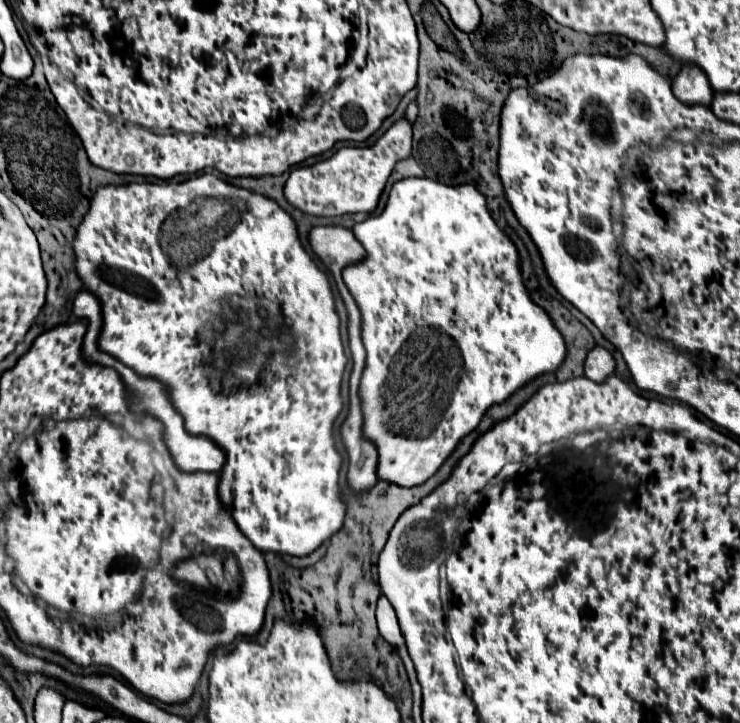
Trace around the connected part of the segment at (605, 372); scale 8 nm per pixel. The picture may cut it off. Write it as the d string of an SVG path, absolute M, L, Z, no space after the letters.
M595 346L585 360L585 376L591 378L593 382L605 382L613 374L615 374L613 356L605 348Z

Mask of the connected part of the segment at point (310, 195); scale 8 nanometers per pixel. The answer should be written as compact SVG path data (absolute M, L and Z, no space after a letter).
M403 116L373 146L345 146L327 160L295 168L285 182L283 194L291 206L313 216L373 212L395 164L411 156L411 138L413 124Z

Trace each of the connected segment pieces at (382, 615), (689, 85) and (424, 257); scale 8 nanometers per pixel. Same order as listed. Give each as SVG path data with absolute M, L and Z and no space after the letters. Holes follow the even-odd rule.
M385 596L379 598L377 602L377 624L379 624L379 632L381 636L391 644L391 646L399 646L403 650L403 644L397 644L397 638L401 634L401 628L399 628L399 620L397 620L397 614L393 610L393 606L389 604L389 600Z
M685 64L677 78L673 80L673 94L683 102L683 104L701 104L709 106L713 100L713 90L709 86L709 80L705 72L699 66Z
M417 176L403 178L393 184L385 210L379 216L369 216L367 220L355 224L351 230L367 252L361 262L349 264L343 268L343 280L361 310L361 320L363 320L361 338L363 338L365 350L367 350L365 374L361 376L361 390L359 390L361 410L365 410L365 438L373 438L373 444L377 446L377 452L379 452L377 480L389 482L389 484L395 484L401 488L421 486L441 468L441 464L453 454L457 444L479 426L481 418L485 416L485 412L493 404L507 402L509 396L513 396L519 388L527 386L537 376L557 372L561 368L561 362L567 358L567 346L565 346L561 332L555 328L551 316L539 304L533 302L533 298L523 282L523 276L521 276L521 260L519 260L519 252L517 252L513 240L491 218L489 208L487 208L487 198L473 184L445 186L445 184L431 180L431 178L417 178ZM401 236L403 236L403 240L411 242L409 244L411 252L403 254L401 256L403 260L395 264L393 244L395 244L395 240L401 240Z

